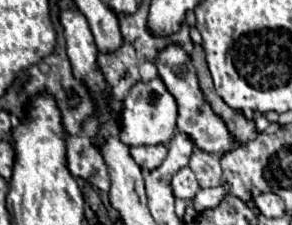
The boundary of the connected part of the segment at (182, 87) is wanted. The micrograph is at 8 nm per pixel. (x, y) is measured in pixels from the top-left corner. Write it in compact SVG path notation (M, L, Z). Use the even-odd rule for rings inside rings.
M169 45L167 49L163 49L157 55L157 71L159 77L163 79L165 87L169 89L169 93L175 97L177 107L179 107L179 117L177 117L177 129L187 133L195 145L211 155L223 155L229 149L233 149L237 143L233 141L233 137L229 135L225 123L213 113L211 105L203 99L201 89L199 89L199 81L193 69L193 63L189 59L189 55L179 47L179 45Z

